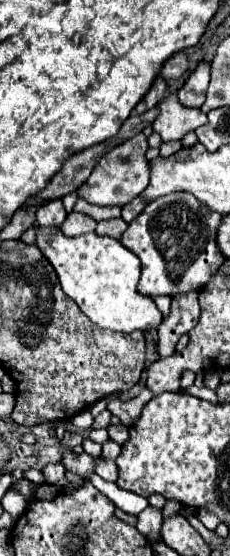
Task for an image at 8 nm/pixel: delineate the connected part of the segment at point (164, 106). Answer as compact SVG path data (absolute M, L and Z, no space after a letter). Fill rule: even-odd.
M176 93L160 101L158 107L160 115L152 123L152 129L162 137L162 141L180 141L188 131L194 131L208 121L206 113L200 109L188 109L180 105Z

